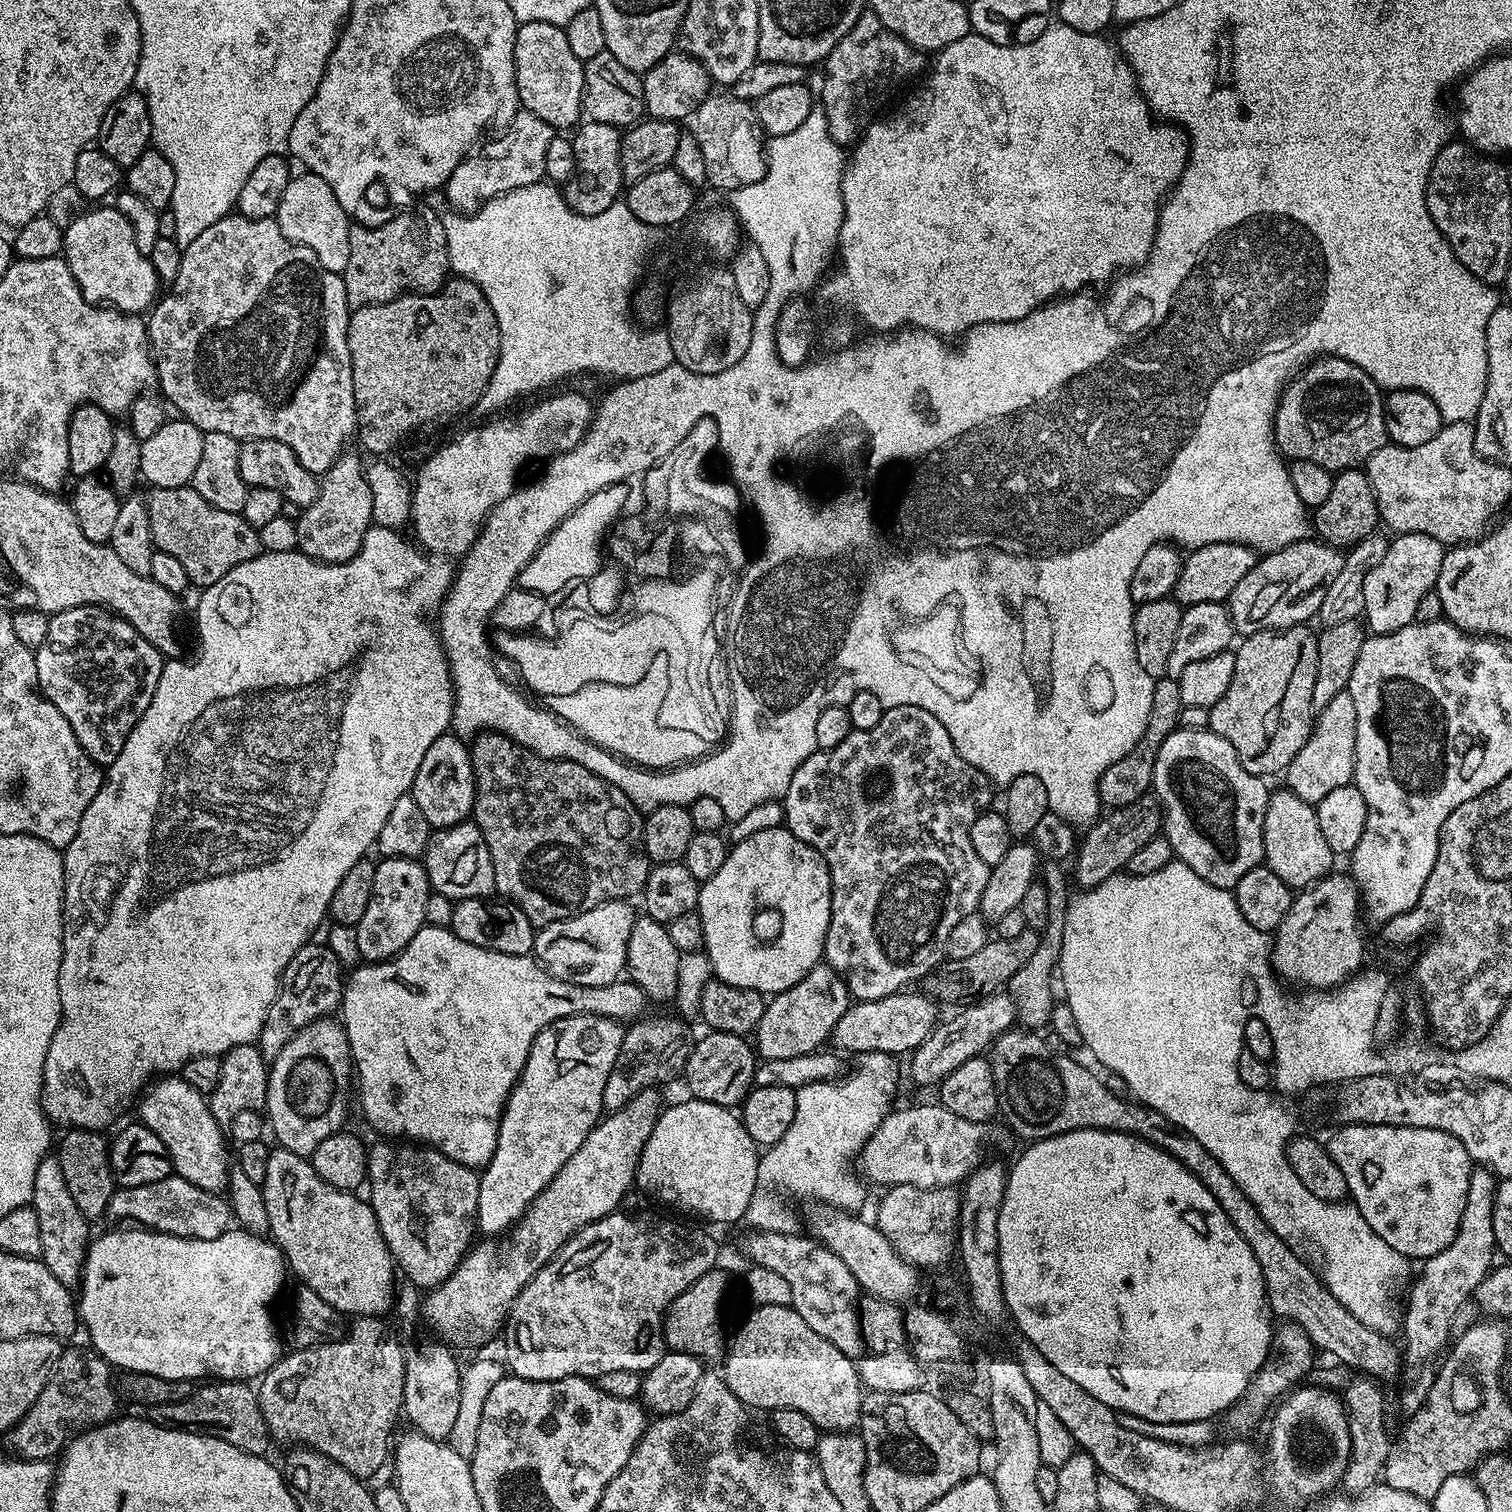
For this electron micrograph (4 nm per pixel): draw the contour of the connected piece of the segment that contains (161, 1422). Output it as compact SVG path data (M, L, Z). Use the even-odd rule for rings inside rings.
M208 1382L200 1387L192 1392L190 1398L182 1402L166 1406L155 1404L147 1409L147 1419L153 1420L158 1426L181 1428L203 1436L222 1438L222 1442L230 1442L230 1446L238 1446L238 1450L264 1456L267 1453L270 1433L266 1426L266 1418L260 1409L257 1389L248 1382Z

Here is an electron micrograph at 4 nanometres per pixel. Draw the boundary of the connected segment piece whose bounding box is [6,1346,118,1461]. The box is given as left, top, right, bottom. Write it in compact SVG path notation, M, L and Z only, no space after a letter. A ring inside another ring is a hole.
M65 1347L52 1379L42 1394L38 1394L34 1406L7 1433L11 1451L22 1460L51 1461L59 1457L75 1437L89 1432L97 1424L107 1424L117 1415L118 1388L114 1380L112 1384L112 1375L114 1372L108 1361L91 1347Z

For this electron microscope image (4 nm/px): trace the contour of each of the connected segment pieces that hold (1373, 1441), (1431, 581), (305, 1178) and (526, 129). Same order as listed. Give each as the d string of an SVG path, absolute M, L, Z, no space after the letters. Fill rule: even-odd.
M1356 1378L1346 1390L1342 1392L1345 1412L1348 1415L1348 1429L1351 1438L1351 1454L1346 1470L1343 1472L1341 1489L1349 1495L1360 1495L1368 1488L1372 1488L1384 1473L1385 1462L1388 1461L1389 1450L1392 1445L1386 1430L1386 1410L1381 1388L1375 1381L1368 1378Z
M1406 532L1394 539L1384 552L1382 561L1366 574L1363 582L1362 614L1367 629L1373 635L1393 633L1415 621L1419 599L1436 587L1446 551L1445 545L1428 534Z
M279 1146L269 1151L262 1189L266 1216L269 1219L268 1232L271 1239L284 1251L291 1275L297 1276L303 1287L314 1290L314 1294L318 1294L322 1302L330 1302L330 1306L352 1318L383 1317L384 1312L393 1311L398 1291L398 1265L382 1238L378 1218L367 1199L359 1200L356 1192L343 1192L330 1186L330 1182L318 1178L309 1157L299 1156Z
M517 111L503 131L493 135L496 137L489 144L481 143L480 152L478 148L465 156L454 174L450 174L446 185L447 207L461 214L471 214L495 196L518 190L522 186L541 183L545 179L546 150L550 147L553 135L554 130L533 112Z

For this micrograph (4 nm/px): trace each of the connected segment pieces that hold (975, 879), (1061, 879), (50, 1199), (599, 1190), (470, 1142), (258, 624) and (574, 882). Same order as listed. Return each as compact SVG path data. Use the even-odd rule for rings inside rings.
M894 706L885 708L882 718L878 718L878 726L870 726L870 730L854 730L846 738L846 742L838 742L838 746L817 750L794 770L794 778L790 778L790 790L786 790L782 805L784 807L784 821L789 832L802 842L806 842L826 862L830 870L832 893L830 894L830 926L826 930L823 959L836 975L843 979L849 993L857 1001L881 1000L890 994L907 989L915 982L923 981L924 977L935 973L946 956L946 945L950 932L962 918L977 911L980 906L982 892L986 890L990 866L978 858L974 846L970 843L970 826L974 826L974 818L978 818L989 807L992 800L993 785L986 774L982 774L954 746L946 726L930 710L922 710L922 706ZM881 772L888 776L888 793L881 800L867 800L864 797L864 783L868 776L876 776Z
M1045 859L1041 865L1040 880L1041 883L1044 883L1046 886L1046 896L1049 899L1049 917L1047 918L1046 926L1044 929L1041 929L1039 944L1037 949L1034 950L1033 957L1018 970L1017 974L1014 974L1014 977L1011 978L1006 986L1007 993L1012 996L1015 1002L1017 1023L1028 1030L1040 1030L1040 1027L1042 1026L1047 1027L1051 1023L1052 1011L1056 1007L1056 1001L1054 1001L1054 994L1052 992L1052 980L1054 984L1053 976L1060 963L1062 939L1065 934L1066 914L1068 913L1068 901L1070 899L1068 882L1062 867L1064 866L1059 861L1050 859Z
M49 1154L40 1160L38 1171L34 1174L34 1194L30 1206L38 1214L42 1230L42 1250L39 1259L44 1261L50 1274L54 1274L58 1282L62 1282L62 1286L69 1290L75 1289L81 1283L84 1260L88 1257L90 1222L82 1214L82 1210L78 1210L70 1190L66 1190L66 1177L62 1175L59 1155Z
M659 1087L647 1088L617 1112L608 1112L578 1146L570 1162L538 1194L520 1223L511 1229L504 1252L496 1242L477 1243L464 1261L422 1302L422 1320L449 1346L484 1344L503 1329L518 1294L578 1230L617 1211L636 1179L639 1158L662 1111Z
M420 928L418 934L414 934L414 938L410 938L406 947L392 959L364 962L359 966L361 968L354 969L349 976L347 973L344 980L344 997L340 1000L338 1012L342 1017L344 1033L352 1051L352 1063L358 1084L360 1080L360 1104L364 1107L365 1118L384 1135L381 1137L407 1138L425 1146L431 1145L442 1154L446 1154L446 1158L454 1158L454 1162L477 1170L483 1170L494 1154L504 1104L526 1066L526 1058L530 1054L530 1046L534 1046L534 1038L546 1025L563 1016L579 1016L582 1012L589 1012L591 1016L608 1016L611 1020L621 1022L635 1022L645 1015L644 991L627 978L621 978L606 986L578 986L549 975L544 965L531 955L511 956L470 946L470 942L462 942L462 938L455 936L451 928Z
M560 392L557 396L548 396L545 400L537 402L533 408L525 410L521 416L513 420L496 420L493 424L480 424L477 428L468 428L461 436L453 438L449 444L444 444L424 465L420 468L416 480L414 476L414 487L412 489L412 514L410 517L411 527L416 527L416 536L420 544L432 556L427 556L420 548L415 548L408 540L400 537L401 533L394 528L381 528L373 526L369 528L358 554L350 558L344 564L322 564L319 560L312 560L306 553L299 550L292 552L268 552L261 551L259 556L250 558L250 562L242 562L242 566L234 566L226 578L218 578L208 588L199 593L200 601L196 604L196 632L200 635L200 653L196 656L193 664L183 664L180 658L172 658L165 663L162 674L158 678L158 686L154 690L154 698L150 698L150 706L146 706L146 714L138 718L134 730L126 738L126 746L122 746L122 754L114 758L112 764L107 765L104 772L104 781L94 794L94 802L86 806L86 814L82 814L82 822L78 826L78 834L74 834L74 842L63 849L64 858L64 953L62 954L62 966L58 970L58 994L60 995L60 1025L54 1030L54 1038L50 1038L50 1050L46 1050L46 1066L44 1067L44 1113L53 1125L68 1124L69 1129L91 1128L93 1130L108 1130L108 1127L123 1114L124 1108L133 1107L134 1101L149 1087L153 1078L161 1074L176 1074L183 1069L186 1062L190 1062L196 1056L219 1056L223 1057L234 1046L243 1044L256 1044L260 1039L260 1031L266 1022L266 1014L274 1002L276 993L280 991L280 977L283 976L290 958L298 954L303 944L309 943L316 932L316 927L323 922L324 916L329 915L328 907L334 898L334 890L346 878L346 873L354 862L365 859L368 851L373 851L374 845L379 841L382 834L382 826L386 826L386 818L390 818L390 810L394 810L394 802L398 798L409 795L412 791L414 774L418 774L418 766L422 766L422 757L426 750L430 750L430 742L434 742L439 736L445 735L452 727L452 711L456 701L456 693L452 691L452 672L448 668L448 660L444 656L444 646L435 627L432 628L424 619L435 613L440 605L444 603L448 592L452 588L458 571L458 562L463 560L464 555L472 548L472 543L480 536L484 528L484 522L489 512L505 500L511 492L518 487L516 479L520 471L527 464L535 460L548 462L553 456L558 456L576 448L588 435L588 428L592 425L594 415L593 401L578 392Z
M477 732L471 737L470 751L472 769L476 772L476 797L471 819L480 827L486 838L486 846L490 850L490 862L494 862L496 892L503 899L511 900L513 904L518 905L532 925L543 926L555 920L569 920L571 916L577 916L586 910L594 910L594 906L607 900L628 900L635 892L636 895L643 893L650 867L648 856L644 853L644 821L640 809L632 805L630 798L626 798L626 794L618 790L618 786L610 786L610 782L598 778L598 774L586 770L586 766L578 766L578 762L542 758L526 750L521 744L514 743L511 738L500 732Z

